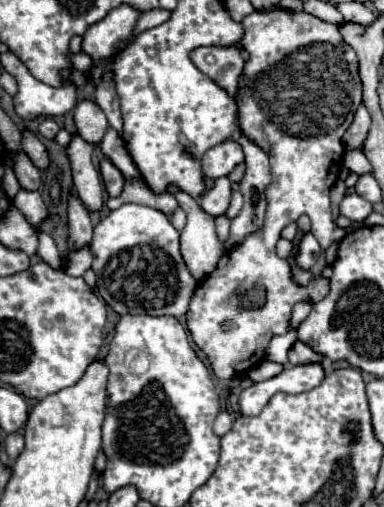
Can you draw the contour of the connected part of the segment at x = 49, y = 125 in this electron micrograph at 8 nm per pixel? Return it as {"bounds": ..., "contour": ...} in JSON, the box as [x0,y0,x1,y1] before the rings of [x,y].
{"bounds":[40,119,60,139],"contour":[[[44,119],[44,121],[40,123],[40,133],[42,133],[46,139],[54,139],[58,131],[60,131],[60,127],[58,127],[58,123],[56,123],[54,119]]]}

